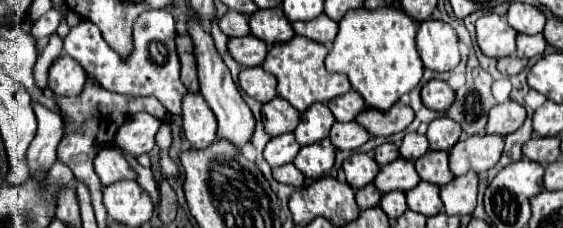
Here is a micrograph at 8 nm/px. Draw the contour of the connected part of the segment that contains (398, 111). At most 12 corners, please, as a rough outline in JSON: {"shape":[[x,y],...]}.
{"shape":[[397,101],[387,111],[363,109],[355,121],[371,135],[393,135],[413,121]]}

